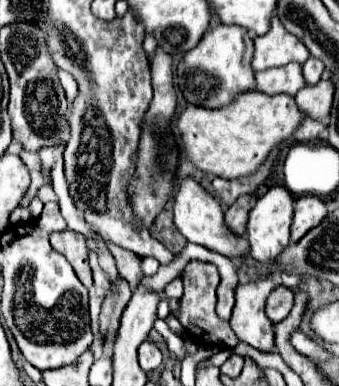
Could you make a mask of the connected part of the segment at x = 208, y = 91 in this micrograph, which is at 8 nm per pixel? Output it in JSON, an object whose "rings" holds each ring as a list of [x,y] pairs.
{"rings":[[[222,24],[214,26],[214,28],[208,28],[204,32],[202,40],[198,42],[198,46],[192,48],[190,52],[186,52],[182,56],[182,60],[178,62],[178,66],[176,66],[178,88],[182,90],[184,98],[190,104],[204,106],[204,108],[226,106],[226,104],[230,104],[234,94],[254,88],[254,70],[250,66],[250,60],[252,60],[252,40],[250,40],[250,36],[248,36],[248,32],[244,28],[240,28],[240,26],[222,26]]]}

